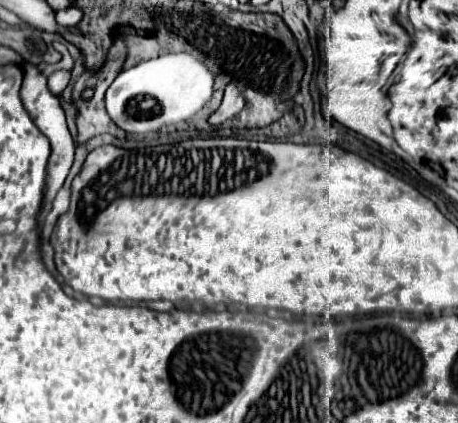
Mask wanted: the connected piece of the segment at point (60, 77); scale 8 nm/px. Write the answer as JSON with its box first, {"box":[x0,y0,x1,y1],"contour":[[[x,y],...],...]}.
{"box":[47,70,71,96],"contour":[[[59,70],[59,72],[53,72],[47,80],[49,80],[49,90],[53,90],[57,96],[61,96],[63,90],[67,88],[69,80],[71,80],[71,72],[67,72],[67,70]]]}

